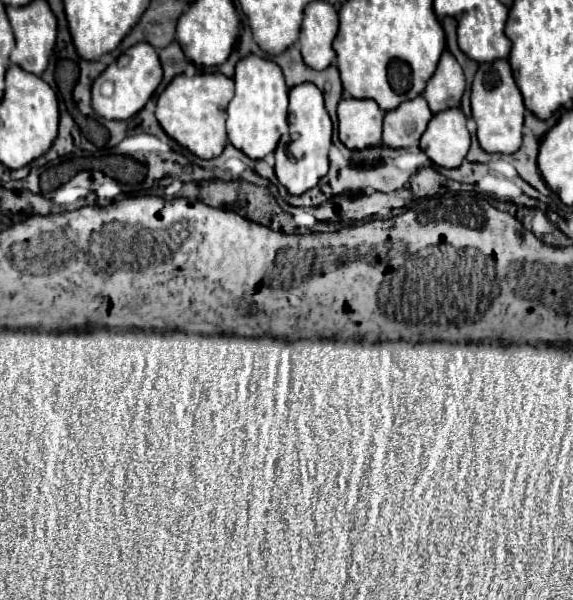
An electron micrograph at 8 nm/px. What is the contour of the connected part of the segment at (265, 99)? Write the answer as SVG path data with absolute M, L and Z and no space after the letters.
M247 55L235 69L235 95L227 107L229 141L249 159L265 159L275 151L283 133L287 133L287 85L281 67L269 59Z

